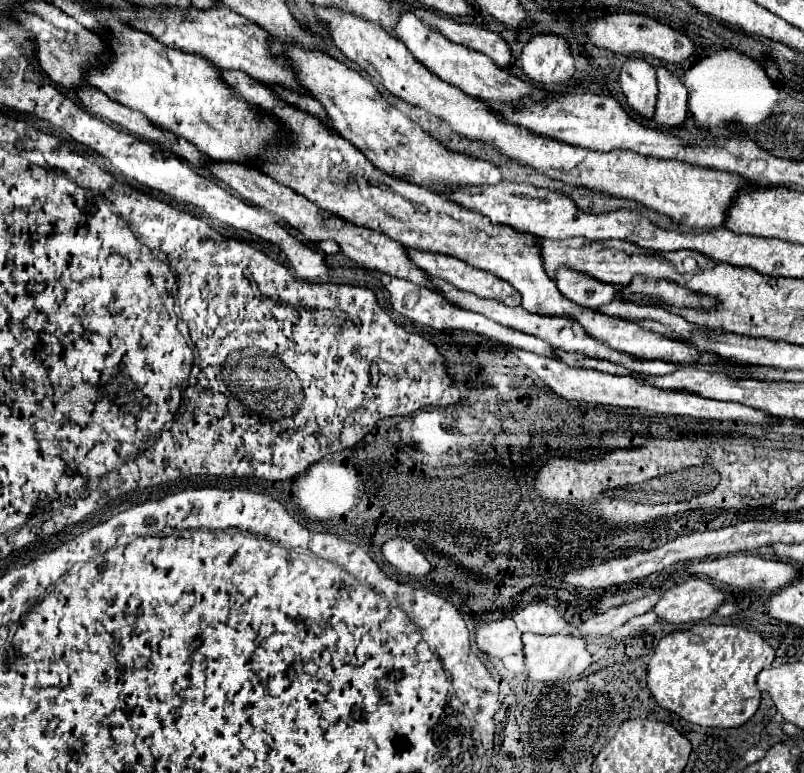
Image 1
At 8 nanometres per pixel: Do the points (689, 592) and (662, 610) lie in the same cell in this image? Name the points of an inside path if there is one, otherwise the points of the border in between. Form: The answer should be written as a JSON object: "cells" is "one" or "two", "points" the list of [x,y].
{"cells":"one","points":[[662,609]]}

